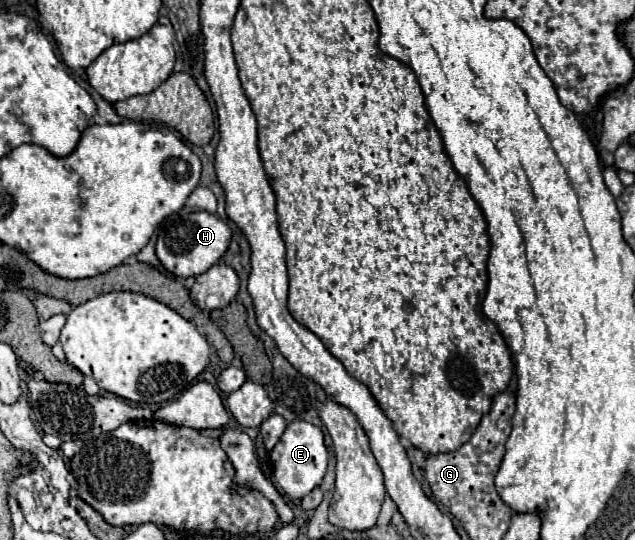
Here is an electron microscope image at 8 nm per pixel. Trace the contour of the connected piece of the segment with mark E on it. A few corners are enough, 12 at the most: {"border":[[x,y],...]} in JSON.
{"border":[[291,422],[271,450],[277,488],[303,498],[321,484],[323,432]]}

